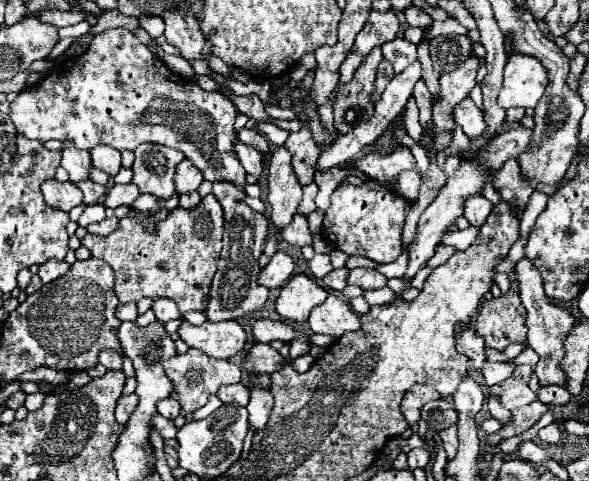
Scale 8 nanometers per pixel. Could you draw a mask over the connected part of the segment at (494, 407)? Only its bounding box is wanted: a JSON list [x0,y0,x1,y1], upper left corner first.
[487,396,511,422]

